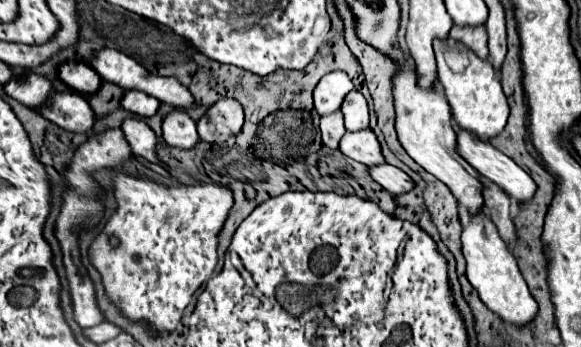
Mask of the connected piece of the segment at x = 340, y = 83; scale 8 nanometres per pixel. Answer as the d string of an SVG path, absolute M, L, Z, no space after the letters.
M332 71L320 79L314 89L314 107L320 115L340 111L344 97L354 89L354 83L344 71Z

